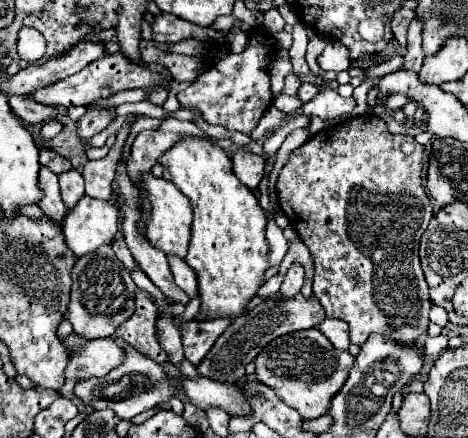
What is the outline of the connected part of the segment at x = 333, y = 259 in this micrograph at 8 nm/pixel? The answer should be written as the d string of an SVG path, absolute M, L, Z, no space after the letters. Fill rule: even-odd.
M373 113L361 115L361 117L349 117L343 123L329 127L329 129L321 129L319 133L315 133L303 147L295 149L287 163L283 165L283 169L279 171L279 179L277 179L277 203L281 207L281 211L289 217L289 223L295 227L297 235L301 237L301 241L309 247L309 251L315 257L315 277L313 277L313 295L319 299L323 311L327 317L335 317L335 319L343 319L349 325L349 339L355 345L365 343L367 335L371 333L381 333L381 335L389 335L391 339L397 339L399 343L415 343L429 325L429 309L431 309L431 299L429 299L429 287L423 279L423 271L419 265L419 239L423 235L423 231L427 229L431 217L433 217L433 205L431 199L427 197L423 185L421 185L421 161L419 155L423 155L423 145L419 145L413 137L409 135L393 135L387 129L387 123L383 119L379 119ZM403 141L411 141L415 145L415 151L411 155L405 155L401 151L401 143Z

